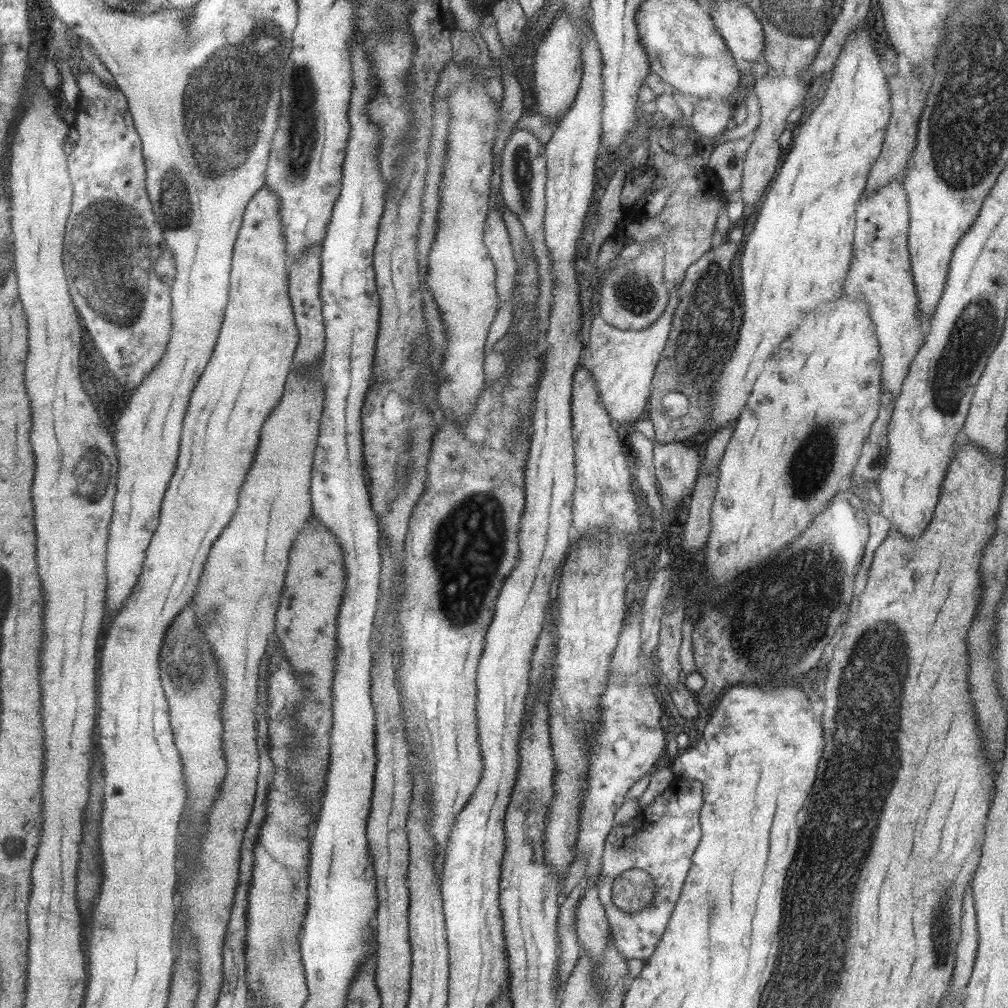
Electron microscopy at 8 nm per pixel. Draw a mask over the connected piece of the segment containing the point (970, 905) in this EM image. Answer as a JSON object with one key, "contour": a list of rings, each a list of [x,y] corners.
{"contour":[[[970,882],[970,887],[966,889],[964,896],[961,939],[957,948],[953,981],[949,987],[949,992],[954,996],[954,1000],[960,992],[965,990],[968,981],[971,979],[979,945],[976,910],[971,887],[972,882]]]}

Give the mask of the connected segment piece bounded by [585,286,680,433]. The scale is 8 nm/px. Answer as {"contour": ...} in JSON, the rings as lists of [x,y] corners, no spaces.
{"contour":[[[678,286],[669,289],[669,302],[666,310],[650,328],[642,331],[627,331],[614,328],[595,310],[595,317],[590,326],[590,340],[585,345],[586,360],[592,376],[598,386],[598,396],[602,400],[610,419],[624,433],[637,420],[646,416],[646,404],[653,390],[652,380],[662,356],[678,307],[680,292]]]}

